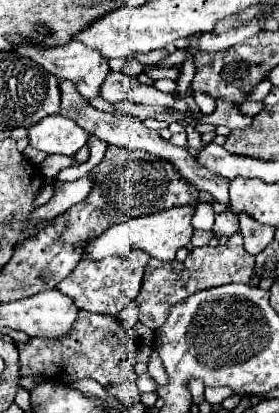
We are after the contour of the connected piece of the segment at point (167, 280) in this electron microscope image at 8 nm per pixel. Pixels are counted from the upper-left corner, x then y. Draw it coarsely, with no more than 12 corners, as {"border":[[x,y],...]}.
{"border":[[240,233],[194,247],[186,261],[150,259],[138,321],[158,329],[196,291],[248,283]]}

